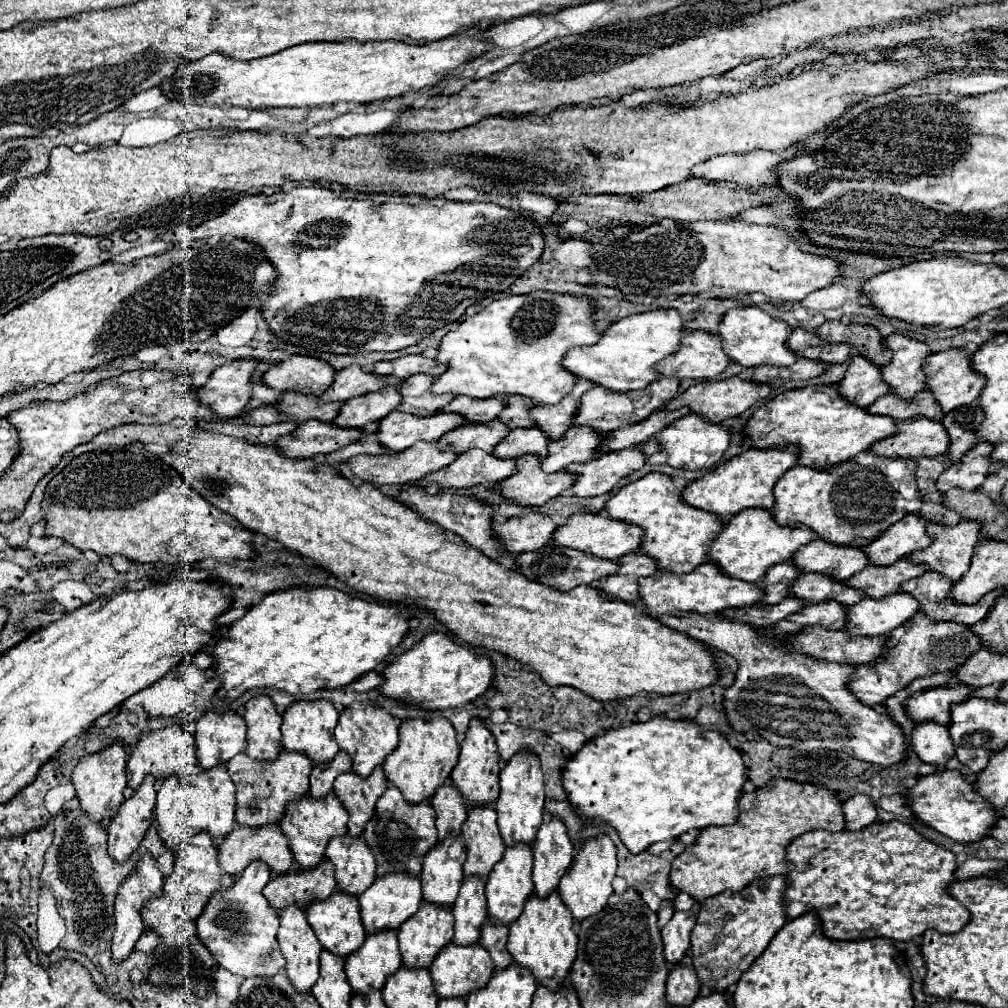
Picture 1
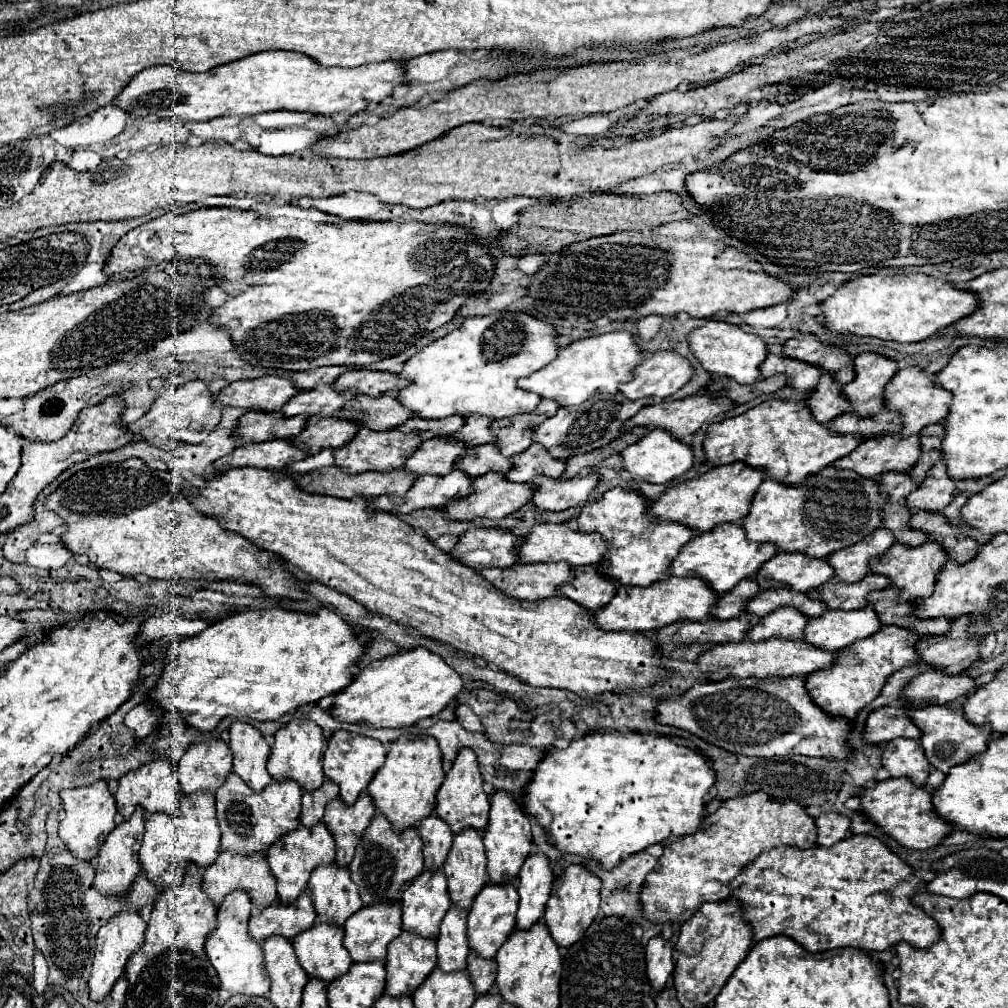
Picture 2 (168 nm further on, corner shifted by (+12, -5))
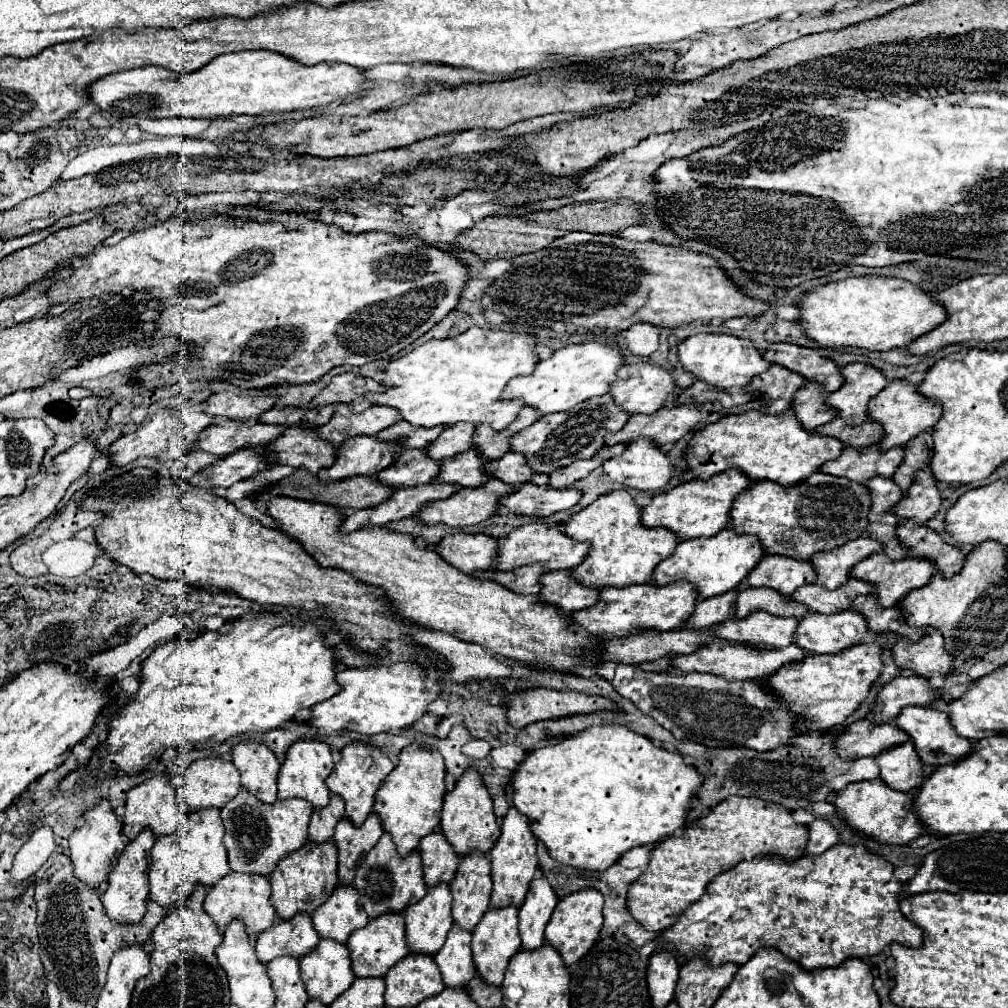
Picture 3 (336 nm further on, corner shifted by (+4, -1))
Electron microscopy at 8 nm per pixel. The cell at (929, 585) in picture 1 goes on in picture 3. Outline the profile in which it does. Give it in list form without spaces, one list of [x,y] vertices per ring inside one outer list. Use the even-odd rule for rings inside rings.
[[[873,593],[855,597],[855,601],[851,603],[849,609],[863,613],[863,617],[867,617],[867,627],[873,633],[887,633],[887,631],[891,631],[891,633],[897,633],[901,637],[907,637],[909,641],[919,641],[921,639],[921,629],[909,627],[905,623],[905,617],[903,617],[899,607],[883,609],[877,603]]]

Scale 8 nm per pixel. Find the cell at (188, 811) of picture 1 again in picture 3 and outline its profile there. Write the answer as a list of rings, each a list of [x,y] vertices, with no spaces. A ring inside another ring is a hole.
[[[203,809],[189,813],[187,825],[167,837],[157,837],[151,849],[151,871],[149,871],[149,899],[165,909],[181,905],[197,885],[213,887],[223,875],[229,873],[227,851],[223,847],[223,821],[219,809]]]

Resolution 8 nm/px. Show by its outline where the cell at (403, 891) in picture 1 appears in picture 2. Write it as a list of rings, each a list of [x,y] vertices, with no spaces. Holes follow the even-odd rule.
[[[381,901],[369,907],[361,907],[357,913],[353,913],[343,929],[345,929],[345,939],[343,945],[347,947],[349,955],[353,961],[385,961],[387,945],[401,933],[401,903],[399,901]]]

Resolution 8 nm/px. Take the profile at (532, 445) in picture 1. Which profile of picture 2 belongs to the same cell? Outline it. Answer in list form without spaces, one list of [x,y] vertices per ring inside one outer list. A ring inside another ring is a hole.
[[[489,443],[489,445],[479,445],[475,449],[469,449],[455,463],[455,467],[463,469],[473,479],[481,477],[489,471],[509,473],[511,471],[511,457],[503,457],[503,453],[499,453],[499,447],[495,443]]]

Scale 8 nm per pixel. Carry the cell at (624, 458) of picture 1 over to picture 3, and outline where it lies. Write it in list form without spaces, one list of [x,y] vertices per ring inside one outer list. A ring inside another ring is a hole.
[[[523,483],[517,487],[517,491],[501,497],[503,507],[509,509],[509,513],[515,515],[529,515],[529,517],[549,517],[557,511],[571,509],[579,501],[581,493],[573,487],[569,489],[551,489],[551,487],[537,487]]]

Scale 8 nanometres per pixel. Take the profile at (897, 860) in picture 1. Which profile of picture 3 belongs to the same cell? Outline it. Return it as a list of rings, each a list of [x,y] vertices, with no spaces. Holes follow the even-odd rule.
[[[837,843],[821,855],[807,855],[791,863],[771,855],[753,857],[727,873],[719,873],[707,885],[707,893],[695,905],[689,905],[675,925],[659,933],[661,949],[677,951],[687,959],[705,957],[711,967],[717,967],[723,963],[743,965],[759,947],[775,947],[807,971],[837,967],[851,957],[865,959],[877,955],[891,943],[905,947],[923,943],[923,931],[899,911],[901,893],[903,885],[893,877],[893,867],[883,857],[871,855],[863,845]]]

